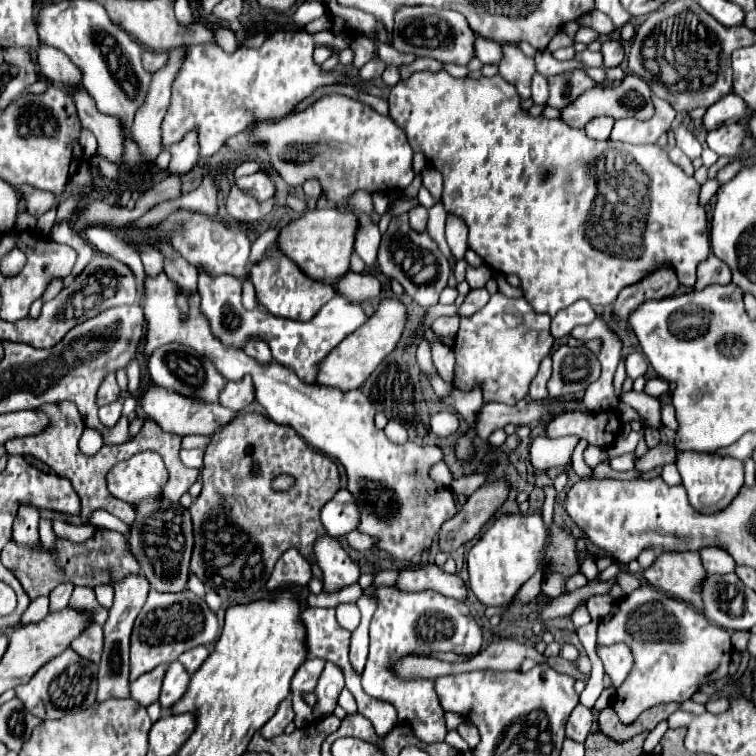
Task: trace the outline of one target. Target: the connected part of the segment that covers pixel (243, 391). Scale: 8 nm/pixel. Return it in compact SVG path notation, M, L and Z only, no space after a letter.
M246 377L242 381L228 381L224 391L220 391L220 405L232 411L244 411L254 401L252 379Z

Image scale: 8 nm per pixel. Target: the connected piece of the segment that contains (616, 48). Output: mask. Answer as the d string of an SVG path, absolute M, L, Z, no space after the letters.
M608 39L602 43L602 55L604 55L604 69L618 67L624 59L624 47L616 39Z

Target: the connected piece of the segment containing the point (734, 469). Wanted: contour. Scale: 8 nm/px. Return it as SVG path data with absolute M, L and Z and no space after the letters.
M678 451L676 467L682 475L682 483L688 491L688 499L694 509L700 513L716 513L724 509L744 485L744 463L734 457L722 457L714 453L696 453L696 451Z

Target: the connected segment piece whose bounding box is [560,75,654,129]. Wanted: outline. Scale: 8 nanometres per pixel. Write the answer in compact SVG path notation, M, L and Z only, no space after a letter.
M628 75L618 87L598 85L594 89L586 91L574 103L568 103L568 107L562 107L560 109L560 119L564 123L568 123L570 127L576 127L576 129L582 129L588 121L592 121L594 117L600 117L600 115L610 115L614 119L622 119L622 117L650 119L654 115L654 105L652 105L652 99L650 97L652 97L652 93L650 93L648 83L644 83L636 75Z

